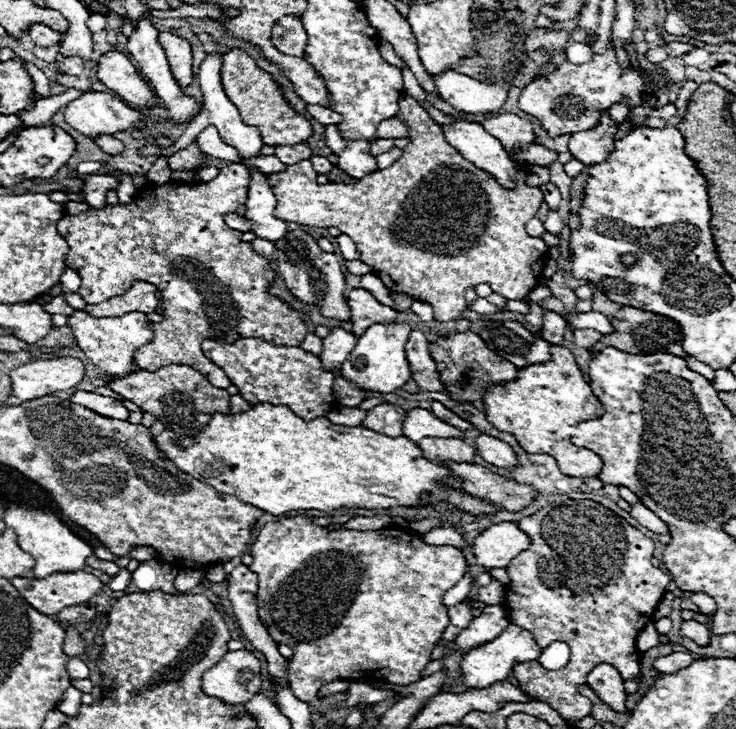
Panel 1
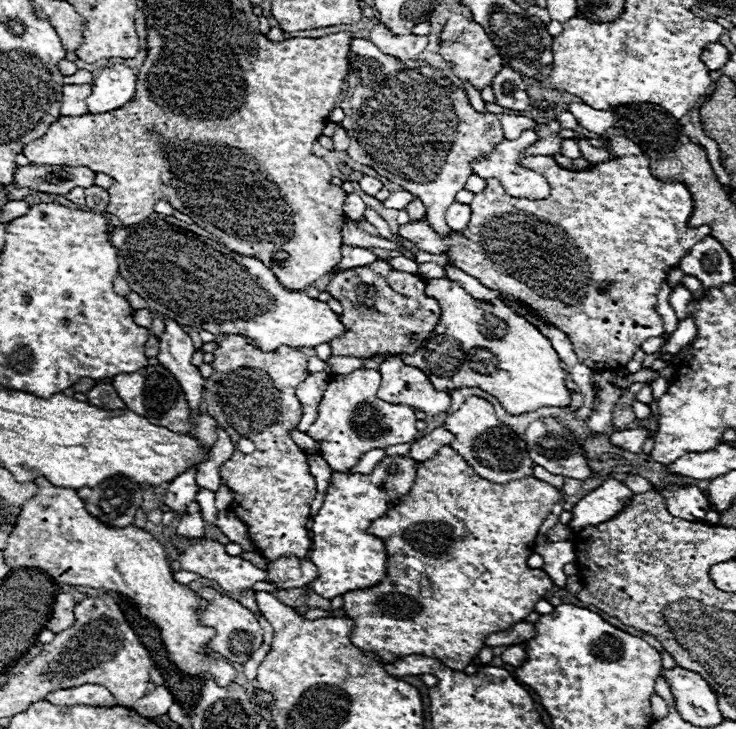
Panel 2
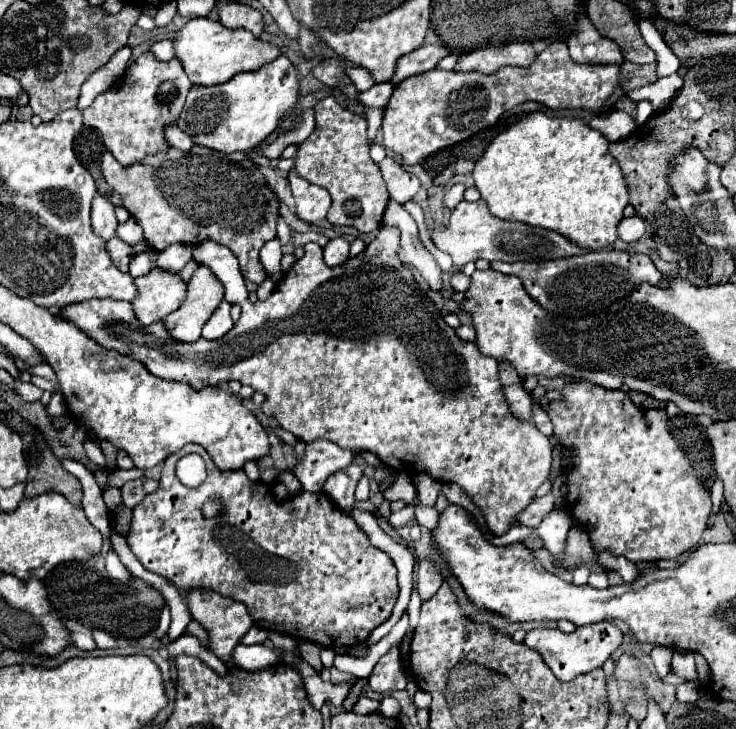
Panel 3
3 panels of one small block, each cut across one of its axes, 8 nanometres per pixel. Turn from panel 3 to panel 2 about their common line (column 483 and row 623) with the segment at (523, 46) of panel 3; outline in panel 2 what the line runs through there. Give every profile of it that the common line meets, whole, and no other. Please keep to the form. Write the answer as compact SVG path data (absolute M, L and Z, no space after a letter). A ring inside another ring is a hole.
M58 592L54 606L52 606L52 616L50 616L46 628L52 632L62 632L62 630L70 628L74 624L74 604L76 602L74 602L72 594Z

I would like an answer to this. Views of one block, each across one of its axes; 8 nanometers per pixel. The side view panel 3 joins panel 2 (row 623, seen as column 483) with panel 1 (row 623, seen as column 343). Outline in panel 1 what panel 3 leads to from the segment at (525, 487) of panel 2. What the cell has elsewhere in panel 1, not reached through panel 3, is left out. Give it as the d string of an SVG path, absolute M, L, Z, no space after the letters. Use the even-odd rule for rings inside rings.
M306 516L282 518L280 522L270 522L268 526L264 526L252 544L250 554L254 558L250 570L256 572L256 576L258 576L260 618L278 644L288 644L294 650L294 656L290 658L290 666L288 666L288 682L290 682L294 696L302 702L312 702L314 698L318 698L320 688L332 680L350 680L350 678L352 680L370 680L370 682L372 680L388 680L394 684L412 684L412 682L420 680L420 672L430 662L430 654L432 654L436 642L440 640L444 628L448 626L448 610L442 604L442 596L464 578L464 572L468 566L462 550L458 550L454 546L430 546L430 544L424 544L414 534L404 534L404 532L398 532L392 528L366 530L366 532L360 532L360 530L328 532L322 526L310 524Z

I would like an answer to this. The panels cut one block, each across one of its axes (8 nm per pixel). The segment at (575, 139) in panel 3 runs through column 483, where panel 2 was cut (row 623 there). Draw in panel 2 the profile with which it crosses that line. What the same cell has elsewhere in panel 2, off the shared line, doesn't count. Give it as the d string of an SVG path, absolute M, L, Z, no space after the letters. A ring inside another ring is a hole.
M36 478L36 498L30 498L24 506L22 512L16 520L16 526L12 530L12 534L8 536L8 544L2 550L6 564L10 568L40 568L44 572L48 572L48 576L52 576L56 582L64 582L70 586L90 586L90 588L98 588L102 592L118 592L124 594L128 598L132 598L138 606L140 606L140 614L146 616L148 620L152 620L162 634L162 640L166 642L166 650L172 658L172 662L190 676L198 676L202 678L206 670L210 670L220 686L226 686L228 682L234 680L234 668L228 662L220 662L220 660L212 660L202 656L202 650L208 646L208 640L214 636L212 628L200 626L198 622L198 614L194 612L196 606L204 608L206 602L200 600L196 596L196 592L192 592L188 586L178 584L172 576L172 570L168 566L166 560L166 552L164 546L148 532L144 532L138 526L126 526L126 528L110 528L102 522L98 522L96 518L92 518L86 512L84 502L78 498L76 490L70 488L58 488L54 484L50 484L46 478Z

